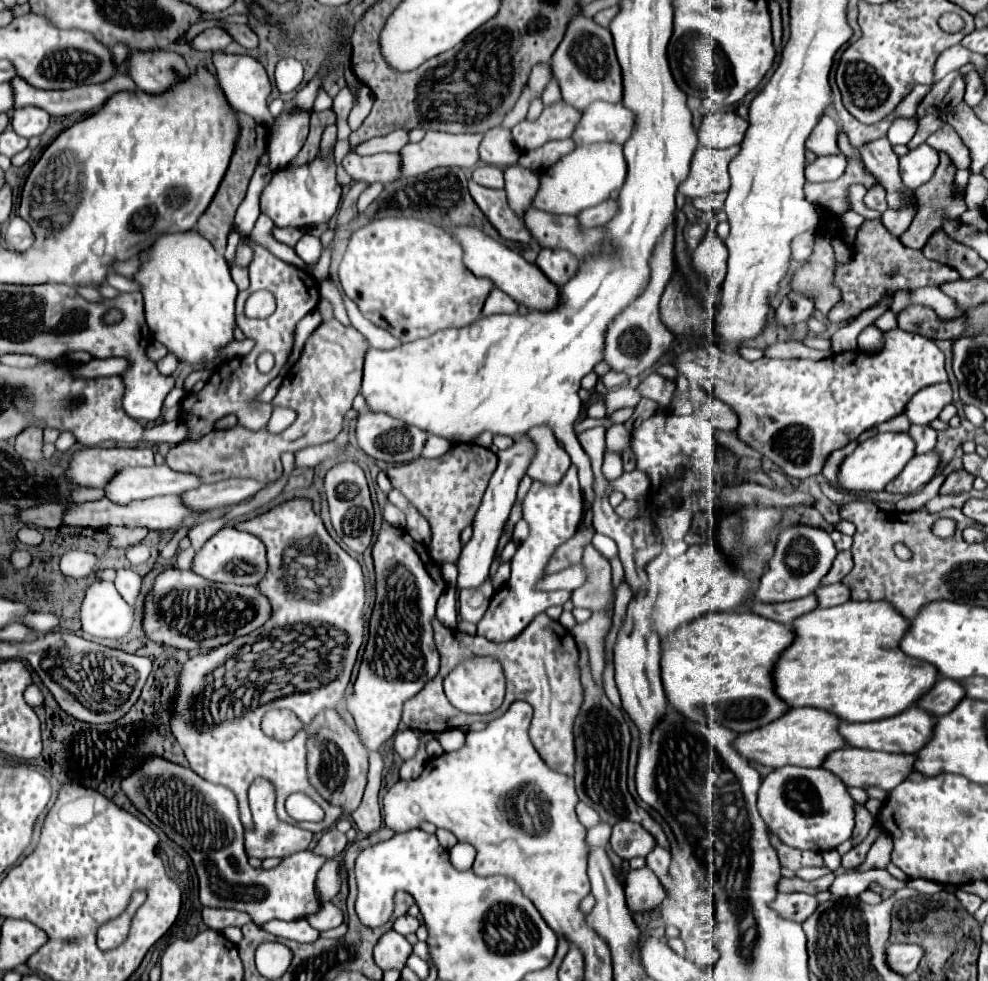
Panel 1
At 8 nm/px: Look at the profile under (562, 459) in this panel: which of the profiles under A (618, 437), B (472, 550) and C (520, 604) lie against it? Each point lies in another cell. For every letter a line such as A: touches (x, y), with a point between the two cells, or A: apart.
A: apart
B: touches (533, 454)
C: touches (553, 485)

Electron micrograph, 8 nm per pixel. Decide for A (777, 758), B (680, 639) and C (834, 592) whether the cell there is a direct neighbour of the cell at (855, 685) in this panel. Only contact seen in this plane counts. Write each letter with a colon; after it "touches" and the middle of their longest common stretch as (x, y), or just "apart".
A: touches (818, 708)
B: touches (774, 666)
C: touches (833, 605)

